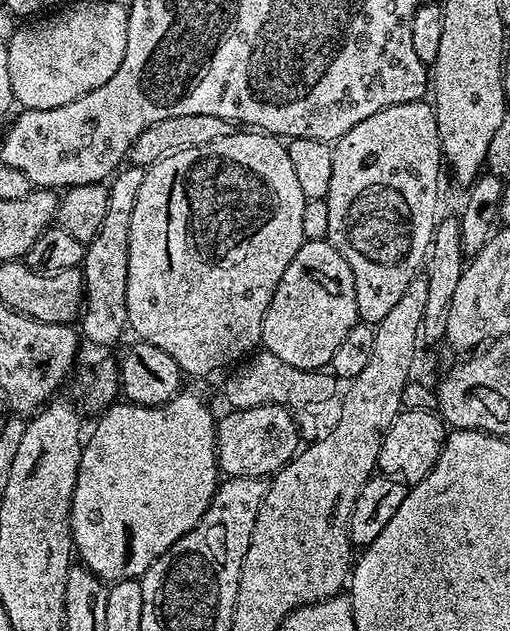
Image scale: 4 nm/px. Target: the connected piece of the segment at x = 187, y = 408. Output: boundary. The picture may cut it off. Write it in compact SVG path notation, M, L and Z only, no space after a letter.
M188 390L174 395L160 406L148 404L131 404L114 402L100 413L101 421L93 428L93 437L88 437L81 450L81 461L77 471L77 485L73 491L73 505L69 511L69 526L73 530L73 547L76 555L81 555L80 563L92 570L98 578L105 582L116 582L126 578L140 578L159 557L179 538L183 538L209 509L209 503L217 492L219 469L217 467L217 425L215 416L209 413L209 408L197 396L192 396Z

